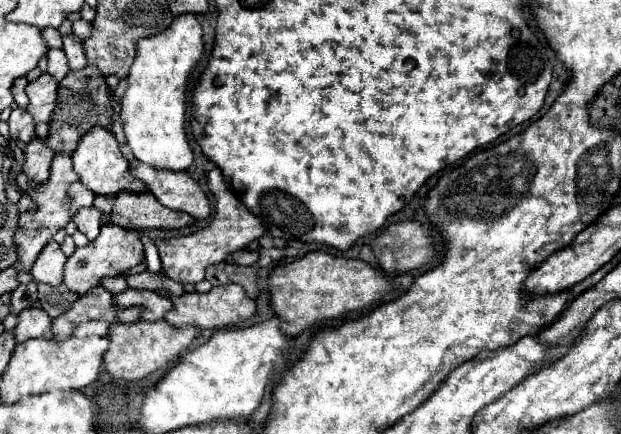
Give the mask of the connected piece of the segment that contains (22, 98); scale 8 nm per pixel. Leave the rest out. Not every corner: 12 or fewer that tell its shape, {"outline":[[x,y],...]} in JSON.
{"outline":[[26,76],[12,84],[12,96],[20,108],[28,106]]}

